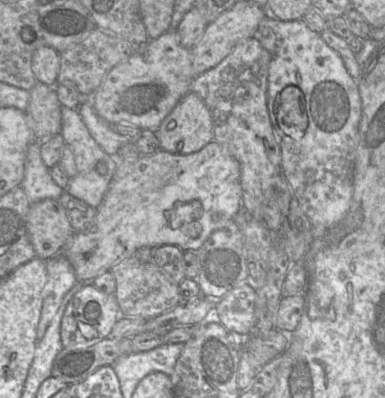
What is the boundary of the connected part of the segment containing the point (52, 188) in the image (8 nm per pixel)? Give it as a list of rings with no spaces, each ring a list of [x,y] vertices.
[[[34,140],[27,151],[24,179],[21,187],[30,203],[46,198],[59,199],[64,189],[56,184],[50,174],[50,168],[44,163],[40,153],[40,142]]]

